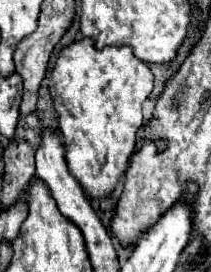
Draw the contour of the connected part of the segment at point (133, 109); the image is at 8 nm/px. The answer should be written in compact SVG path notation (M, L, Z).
M79 39L67 45L51 73L51 95L55 99L55 109L59 115L59 131L65 143L65 161L71 175L79 181L89 199L99 199L111 195L129 163L129 155L135 149L139 129L143 125L143 103L153 89L153 73L139 61L131 47L105 47L95 49L91 39Z

